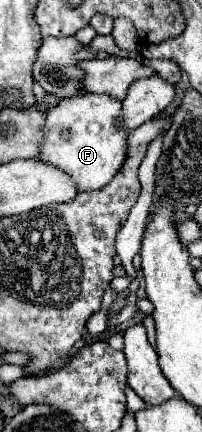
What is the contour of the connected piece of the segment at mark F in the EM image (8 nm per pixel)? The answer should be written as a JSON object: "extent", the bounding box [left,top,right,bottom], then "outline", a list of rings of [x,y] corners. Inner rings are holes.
{"extent":[39,94,127,190],"outline":[[[83,94],[61,100],[45,114],[45,142],[39,160],[65,170],[79,190],[101,190],[127,158],[127,134],[121,124],[121,100]]]}

